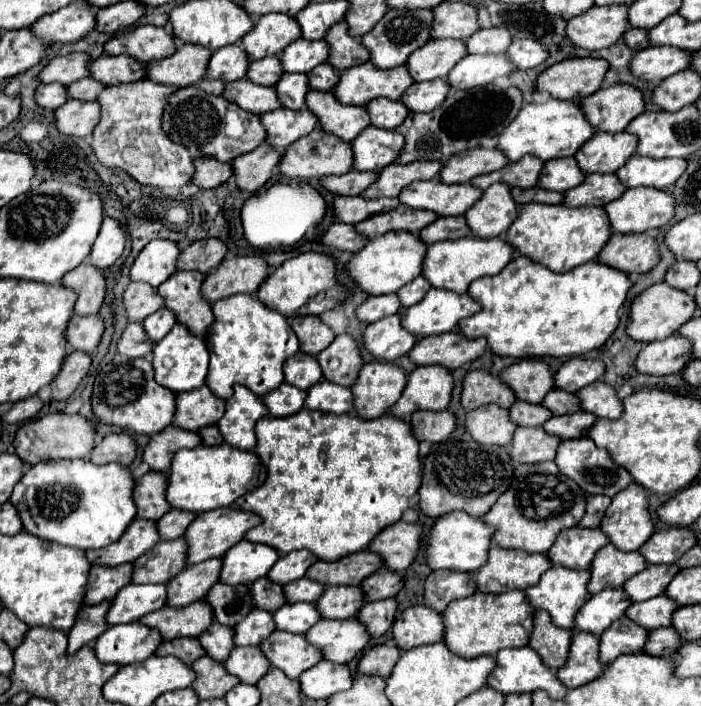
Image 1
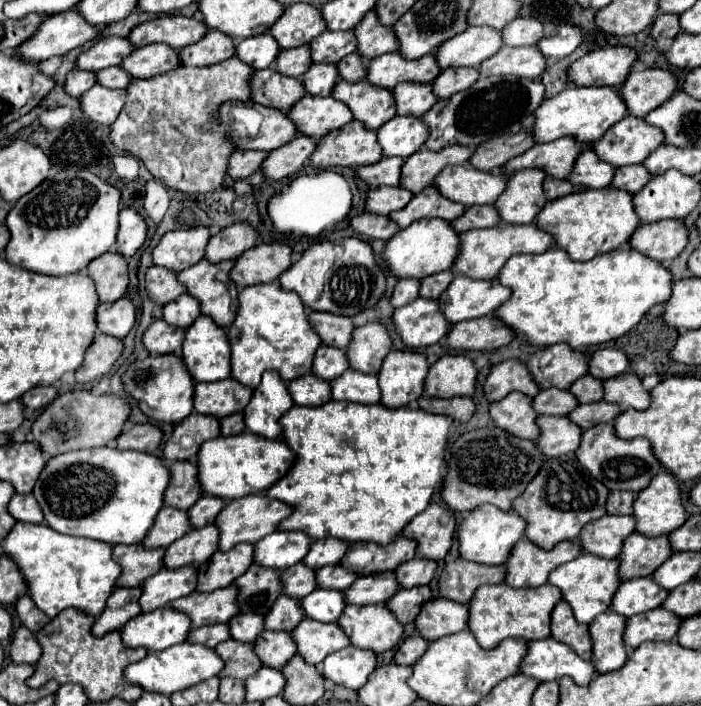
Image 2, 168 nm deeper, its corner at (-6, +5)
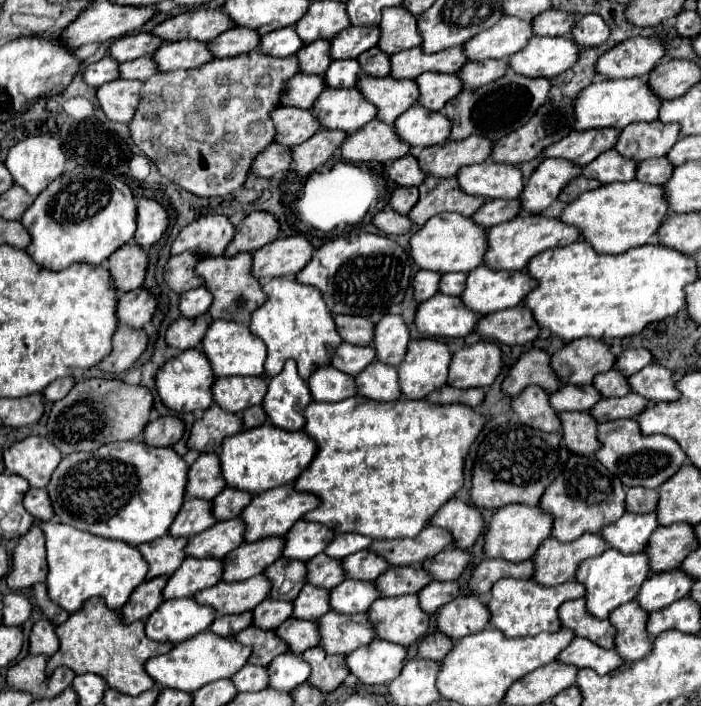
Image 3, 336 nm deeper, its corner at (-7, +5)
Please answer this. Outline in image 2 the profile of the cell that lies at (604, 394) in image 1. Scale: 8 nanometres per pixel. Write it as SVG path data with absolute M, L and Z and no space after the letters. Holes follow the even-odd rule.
M624 372L616 378L604 380L604 398L606 402L618 404L622 410L634 408L634 410L646 410L650 394L644 390L640 378L634 372Z

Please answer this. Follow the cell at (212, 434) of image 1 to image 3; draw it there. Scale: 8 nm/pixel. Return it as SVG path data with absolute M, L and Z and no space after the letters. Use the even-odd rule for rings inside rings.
M251 406L243 412L245 428L255 428L255 426L261 426L265 422L267 422L267 418L265 418L265 410L261 410L261 406Z

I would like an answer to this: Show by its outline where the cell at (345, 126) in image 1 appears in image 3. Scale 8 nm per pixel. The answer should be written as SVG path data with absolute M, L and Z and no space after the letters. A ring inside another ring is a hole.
M363 74L357 88L369 102L377 106L377 118L385 124L393 124L405 110L409 110L419 100L419 90L415 80L395 80L391 76L375 78Z

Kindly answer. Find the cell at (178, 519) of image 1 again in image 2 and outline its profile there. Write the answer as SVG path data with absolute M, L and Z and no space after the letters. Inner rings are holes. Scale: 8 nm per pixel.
M200 496L194 506L188 508L188 520L192 528L202 528L214 522L218 512L224 508L226 502L220 502L220 498L208 498Z

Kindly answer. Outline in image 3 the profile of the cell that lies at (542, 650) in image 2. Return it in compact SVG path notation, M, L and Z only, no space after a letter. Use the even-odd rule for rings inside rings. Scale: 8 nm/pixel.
M575 638L571 646L559 654L559 660L579 668L591 668L597 674L607 674L623 666L623 658L617 654L617 650L605 650L587 638Z

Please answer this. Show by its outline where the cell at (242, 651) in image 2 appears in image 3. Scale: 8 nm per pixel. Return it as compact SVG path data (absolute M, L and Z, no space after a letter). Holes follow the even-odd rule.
M249 626L249 628L241 630L235 636L235 640L241 644L253 644L253 654L251 654L249 662L259 664L259 666L267 666L275 656L289 650L289 644L281 642L281 638L277 638L275 630L261 630L257 626Z

